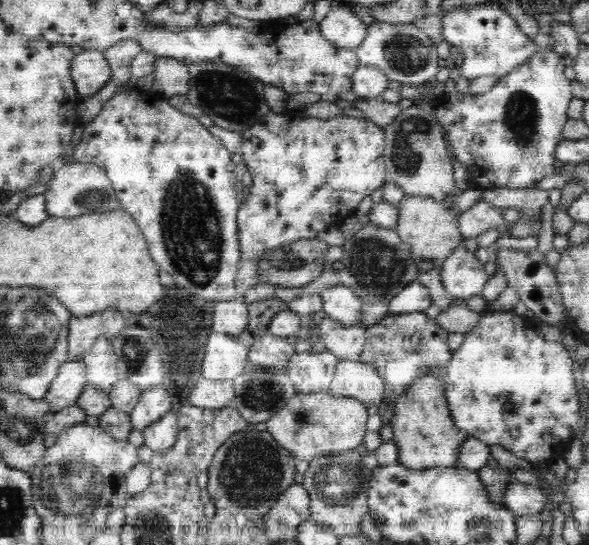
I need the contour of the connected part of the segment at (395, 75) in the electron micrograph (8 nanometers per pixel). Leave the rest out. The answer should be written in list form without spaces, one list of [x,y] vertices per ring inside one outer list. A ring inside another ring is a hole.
[[[377,22],[368,25],[363,43],[355,49],[359,65],[375,66],[390,80],[407,85],[422,84],[435,78],[443,63],[431,38],[423,32],[420,24]]]

